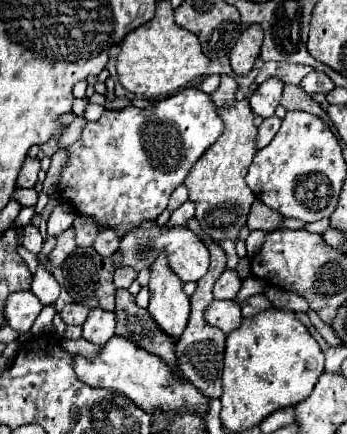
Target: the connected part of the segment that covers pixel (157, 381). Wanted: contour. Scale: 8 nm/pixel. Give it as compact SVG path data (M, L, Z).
M113 336L109 342L105 342L93 358L73 354L73 370L81 382L93 388L109 388L115 392L123 392L127 398L139 404L139 408L143 408L145 412L151 412L153 408L179 412L183 406L191 408L195 414L201 414L201 416L207 412L205 394L201 394L191 382L183 384L179 378L173 378L167 364L159 360L159 356L143 352L133 342L121 336Z

